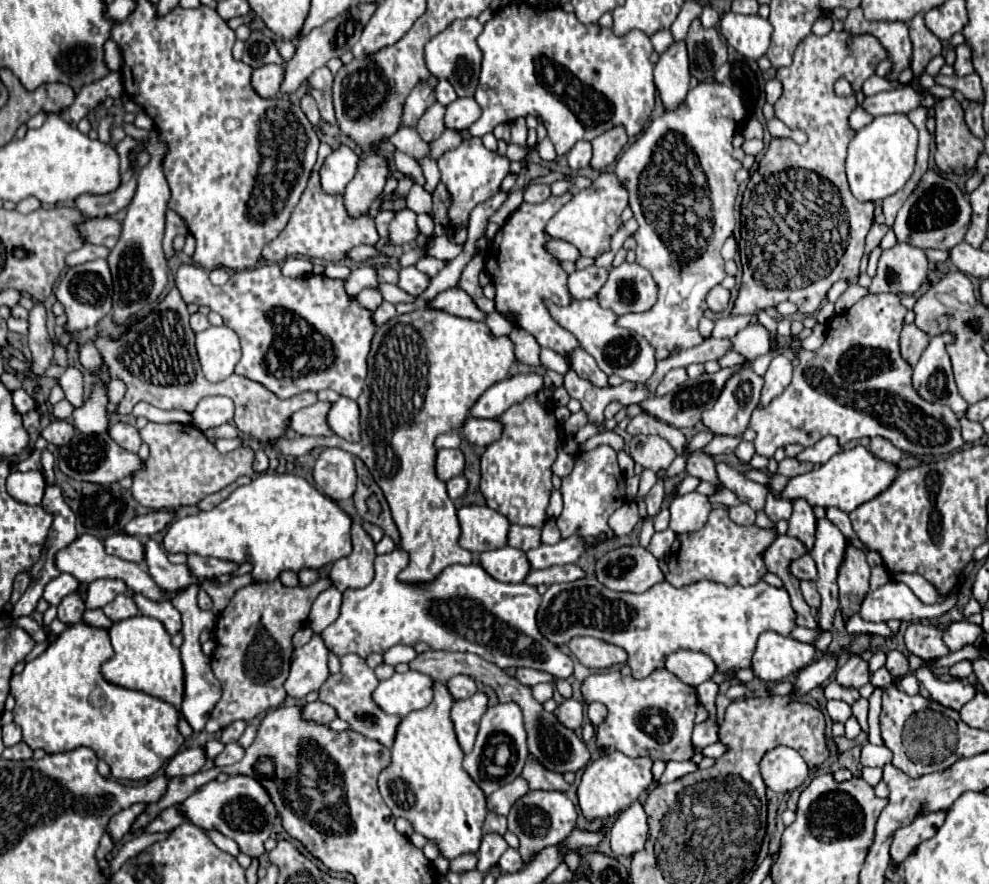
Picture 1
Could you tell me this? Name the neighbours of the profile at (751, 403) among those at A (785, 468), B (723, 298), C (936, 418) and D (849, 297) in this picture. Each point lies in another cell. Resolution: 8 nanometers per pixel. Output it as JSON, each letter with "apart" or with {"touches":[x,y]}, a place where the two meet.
{"A":"apart","B":"apart","C":{"touches":[751,415]},"D":"apart"}

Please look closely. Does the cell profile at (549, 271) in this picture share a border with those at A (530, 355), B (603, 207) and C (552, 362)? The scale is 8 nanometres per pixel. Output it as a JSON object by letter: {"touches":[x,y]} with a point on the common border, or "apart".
{"A":{"touches":[529,334]},"B":{"touches":[554,214]},"C":{"touches":[556,352]}}

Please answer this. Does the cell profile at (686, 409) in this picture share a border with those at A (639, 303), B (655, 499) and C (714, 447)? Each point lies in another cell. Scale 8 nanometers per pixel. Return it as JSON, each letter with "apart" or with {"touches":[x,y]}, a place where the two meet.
{"A":"apart","B":"apart","C":"apart"}

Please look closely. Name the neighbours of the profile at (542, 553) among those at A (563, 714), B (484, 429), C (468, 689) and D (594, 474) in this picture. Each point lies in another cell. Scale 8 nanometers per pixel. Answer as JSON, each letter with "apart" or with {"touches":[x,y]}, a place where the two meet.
{"A":"apart","B":"apart","C":"apart","D":{"touches":[579,536]}}

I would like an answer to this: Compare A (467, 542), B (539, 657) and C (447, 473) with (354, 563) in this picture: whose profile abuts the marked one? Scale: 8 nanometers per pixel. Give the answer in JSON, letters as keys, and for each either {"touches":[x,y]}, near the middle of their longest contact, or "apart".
{"A":"apart","B":{"touches":[369,583]},"C":"apart"}

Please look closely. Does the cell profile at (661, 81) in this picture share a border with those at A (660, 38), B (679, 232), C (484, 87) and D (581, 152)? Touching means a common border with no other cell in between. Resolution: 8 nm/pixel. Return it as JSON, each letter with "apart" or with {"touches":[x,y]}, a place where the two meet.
{"A":{"touches":[667,47]},"B":{"touches":[682,100]},"C":{"touches":[653,79]},"D":"apart"}

